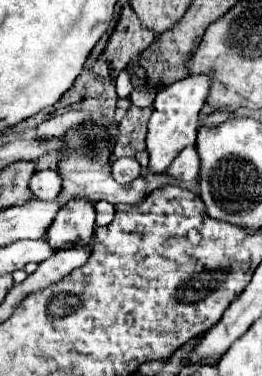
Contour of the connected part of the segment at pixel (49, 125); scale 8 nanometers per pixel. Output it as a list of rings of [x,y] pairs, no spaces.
[[[82,110],[62,112],[62,114],[42,122],[36,128],[36,138],[60,138],[62,132],[70,130],[70,126],[80,126],[80,122],[84,122],[86,118],[88,118],[88,112],[82,112]]]

